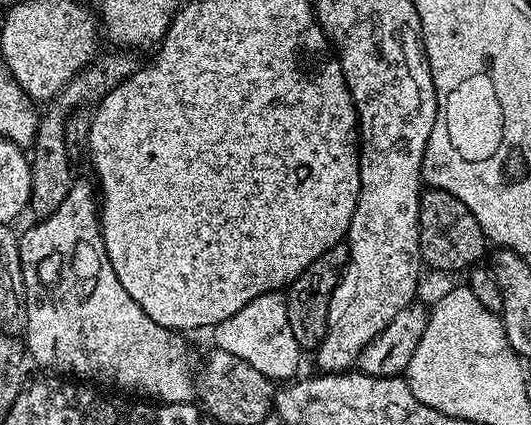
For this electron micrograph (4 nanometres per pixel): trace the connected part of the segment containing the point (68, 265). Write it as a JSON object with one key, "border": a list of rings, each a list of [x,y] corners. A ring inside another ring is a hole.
{"border":[[[73,182],[70,193],[66,193],[66,201],[62,201],[62,205],[58,205],[58,209],[54,209],[52,215],[43,216],[39,221],[36,221],[36,224],[25,235],[21,234],[19,236],[22,277],[24,278],[24,288],[26,289],[26,317],[28,318],[26,346],[29,356],[33,362],[35,360],[42,368],[50,370],[47,371],[50,373],[58,372],[62,375],[71,375],[70,373],[73,372],[80,377],[86,378],[83,380],[91,382],[102,381],[122,389],[138,391],[144,393],[145,395],[143,396],[145,398],[160,403],[191,402],[196,393],[196,379],[193,372],[192,375],[190,373],[188,347],[184,344],[185,336],[158,325],[158,321],[150,321],[150,317],[146,317],[146,313],[142,313],[138,301],[134,301],[134,297],[130,297],[130,293],[126,293],[126,289],[122,289],[122,281],[118,281],[118,273],[114,273],[114,265],[110,265],[110,257],[106,253],[102,230],[102,215],[98,210],[98,195],[94,187],[93,191],[88,183]]]}

